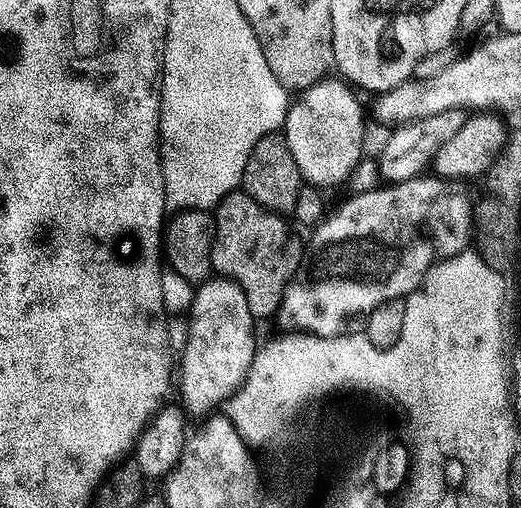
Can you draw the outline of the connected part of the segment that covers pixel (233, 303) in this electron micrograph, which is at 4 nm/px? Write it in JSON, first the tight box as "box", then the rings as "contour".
{"box":[180,277,258,410],"contour":[[[210,277],[194,290],[193,304],[187,308],[187,330],[185,345],[180,348],[181,355],[181,399],[186,408],[198,407],[205,410],[209,403],[228,398],[236,393],[238,387],[245,382],[253,359],[257,356],[258,340],[253,340],[255,320],[251,309],[247,309],[247,299],[235,281],[224,277]]]}

